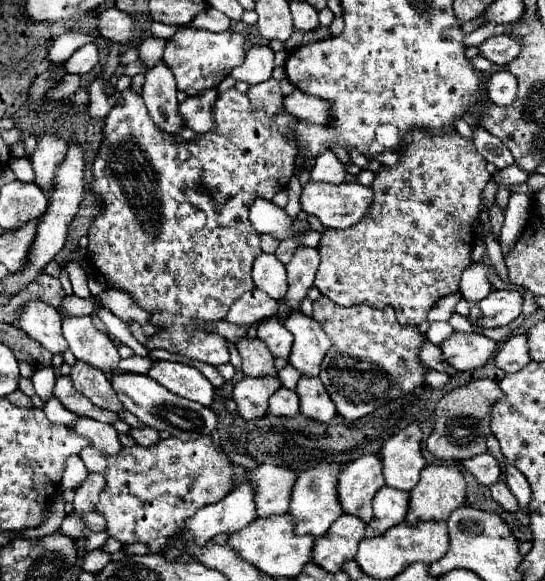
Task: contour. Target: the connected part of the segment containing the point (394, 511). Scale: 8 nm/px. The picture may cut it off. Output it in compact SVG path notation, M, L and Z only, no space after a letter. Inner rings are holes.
M383 487L373 499L373 519L367 523L365 537L377 537L385 529L405 521L409 507L409 493L393 487Z

